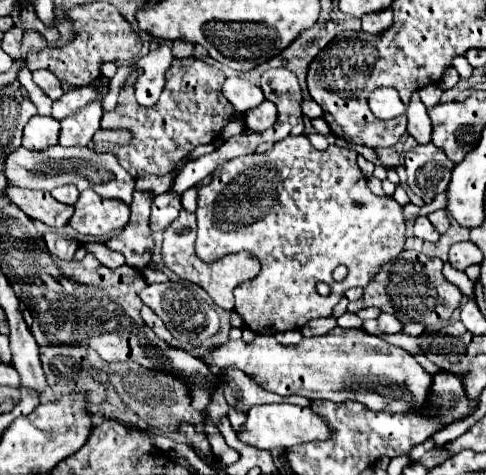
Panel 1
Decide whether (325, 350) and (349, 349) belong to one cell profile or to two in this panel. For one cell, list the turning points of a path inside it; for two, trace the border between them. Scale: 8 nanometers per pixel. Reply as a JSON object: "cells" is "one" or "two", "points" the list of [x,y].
{"cells":"one","points":[[337,348]]}

